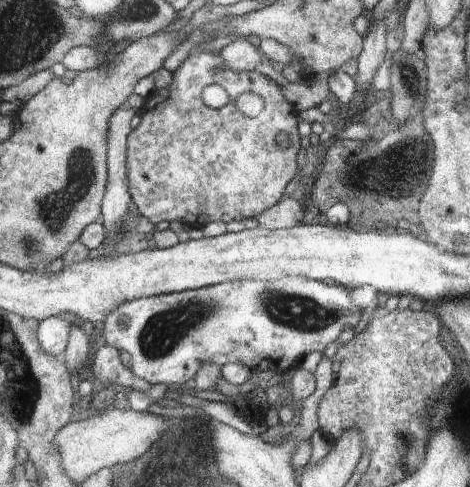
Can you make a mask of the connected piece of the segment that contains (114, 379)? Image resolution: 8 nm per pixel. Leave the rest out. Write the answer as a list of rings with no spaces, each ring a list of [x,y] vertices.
[[[107,343],[93,354],[93,370],[102,386],[124,385],[133,390],[146,392],[152,384],[140,378],[131,368],[121,361],[121,349]]]

